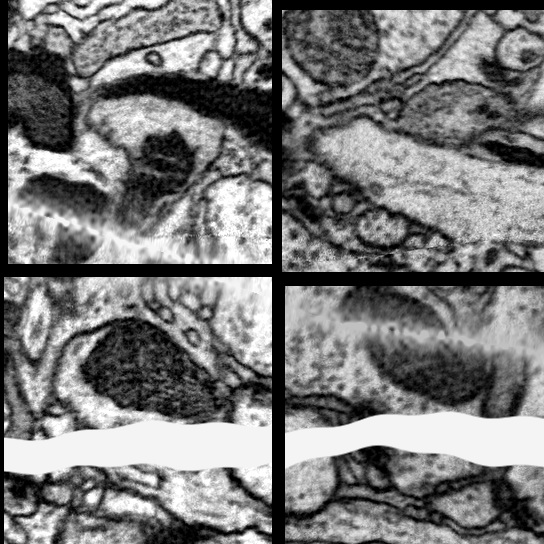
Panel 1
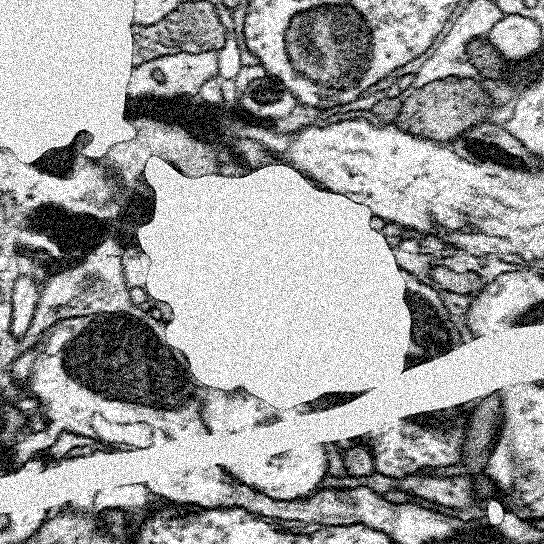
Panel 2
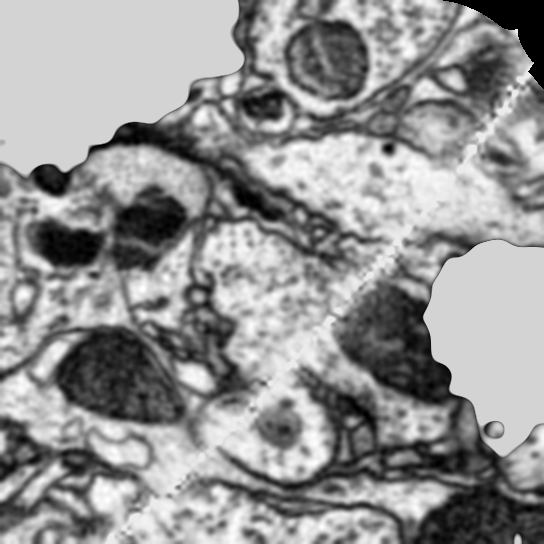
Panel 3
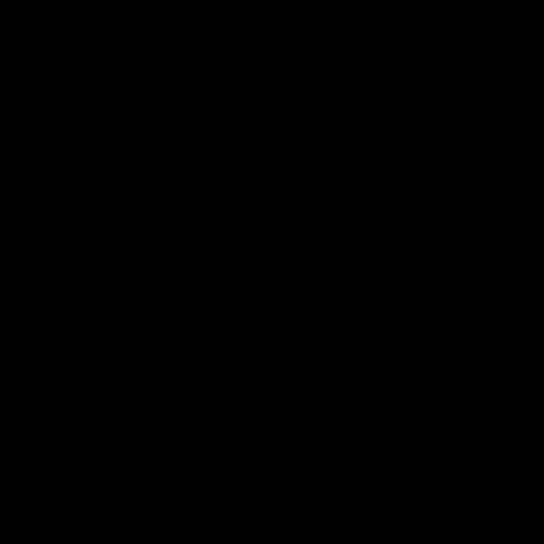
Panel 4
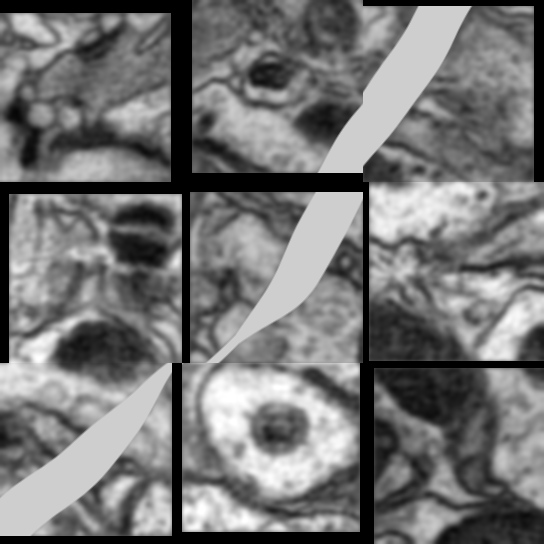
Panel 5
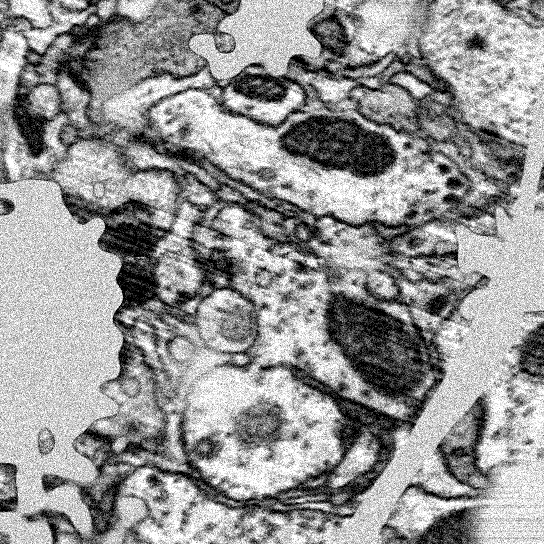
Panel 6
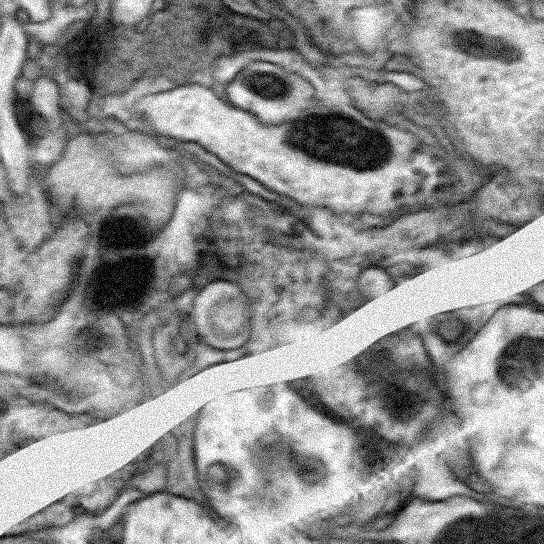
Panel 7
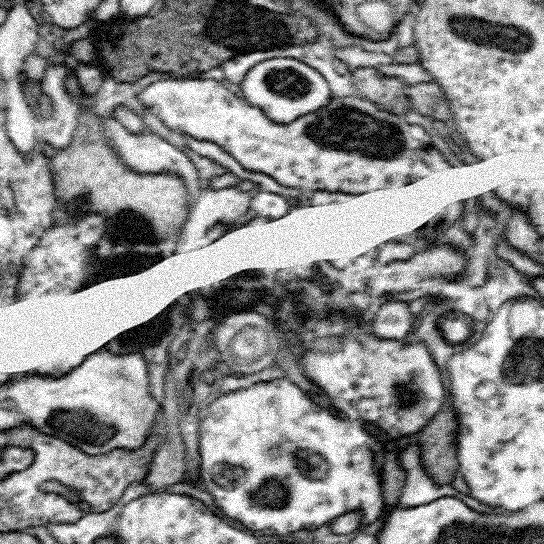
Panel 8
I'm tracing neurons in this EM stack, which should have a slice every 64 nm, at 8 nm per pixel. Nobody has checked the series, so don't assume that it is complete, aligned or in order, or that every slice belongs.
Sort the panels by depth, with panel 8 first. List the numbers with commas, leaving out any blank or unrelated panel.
8, 7, 6, 5, 3, 2, 1

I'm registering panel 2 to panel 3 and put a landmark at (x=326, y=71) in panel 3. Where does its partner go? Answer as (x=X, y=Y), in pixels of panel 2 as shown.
(x=330, y=54)

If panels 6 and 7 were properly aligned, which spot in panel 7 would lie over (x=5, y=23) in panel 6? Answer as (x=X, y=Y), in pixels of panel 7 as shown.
(x=3, y=17)

